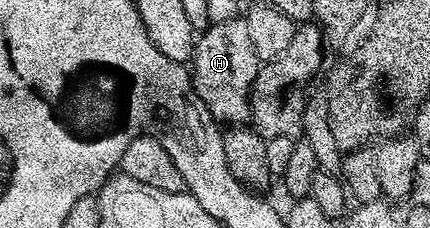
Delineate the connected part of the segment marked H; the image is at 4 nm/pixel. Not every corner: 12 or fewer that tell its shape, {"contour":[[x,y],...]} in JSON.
{"contour":[[245,18],[197,36],[194,92],[222,125],[250,118],[260,60]]}

